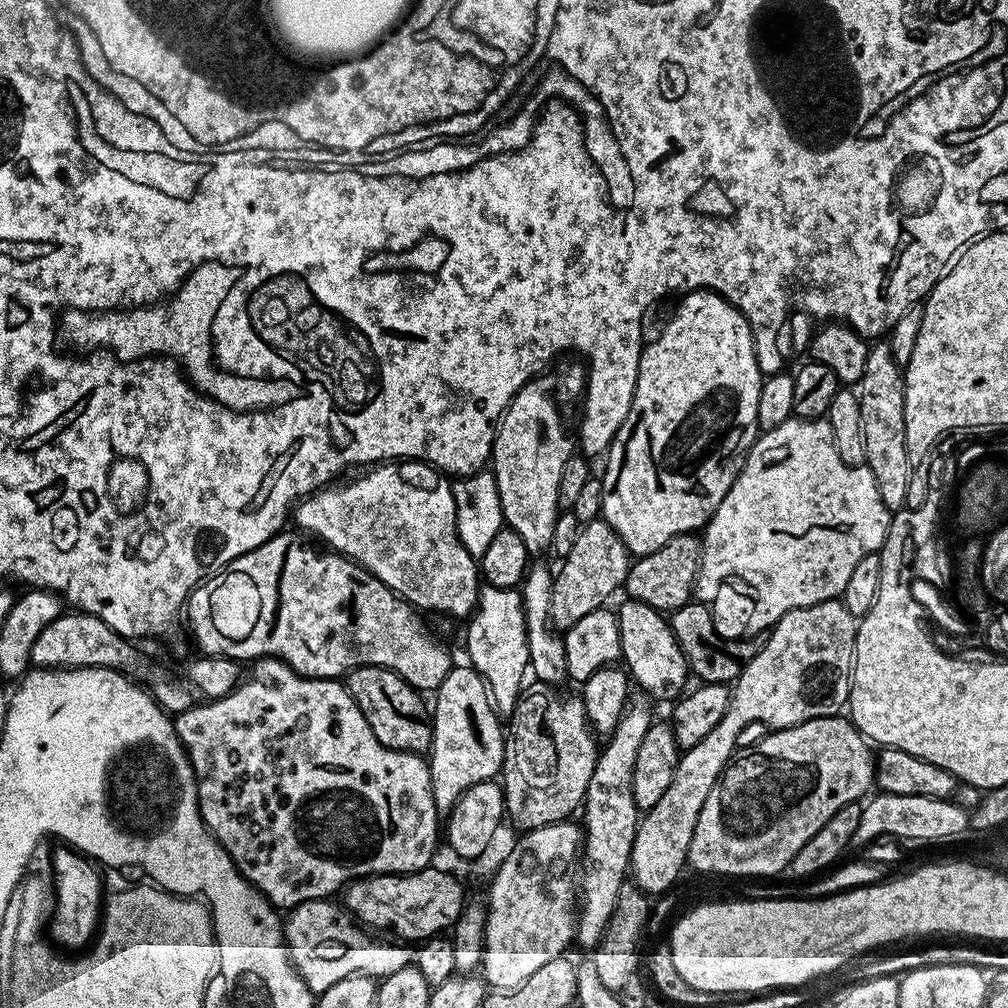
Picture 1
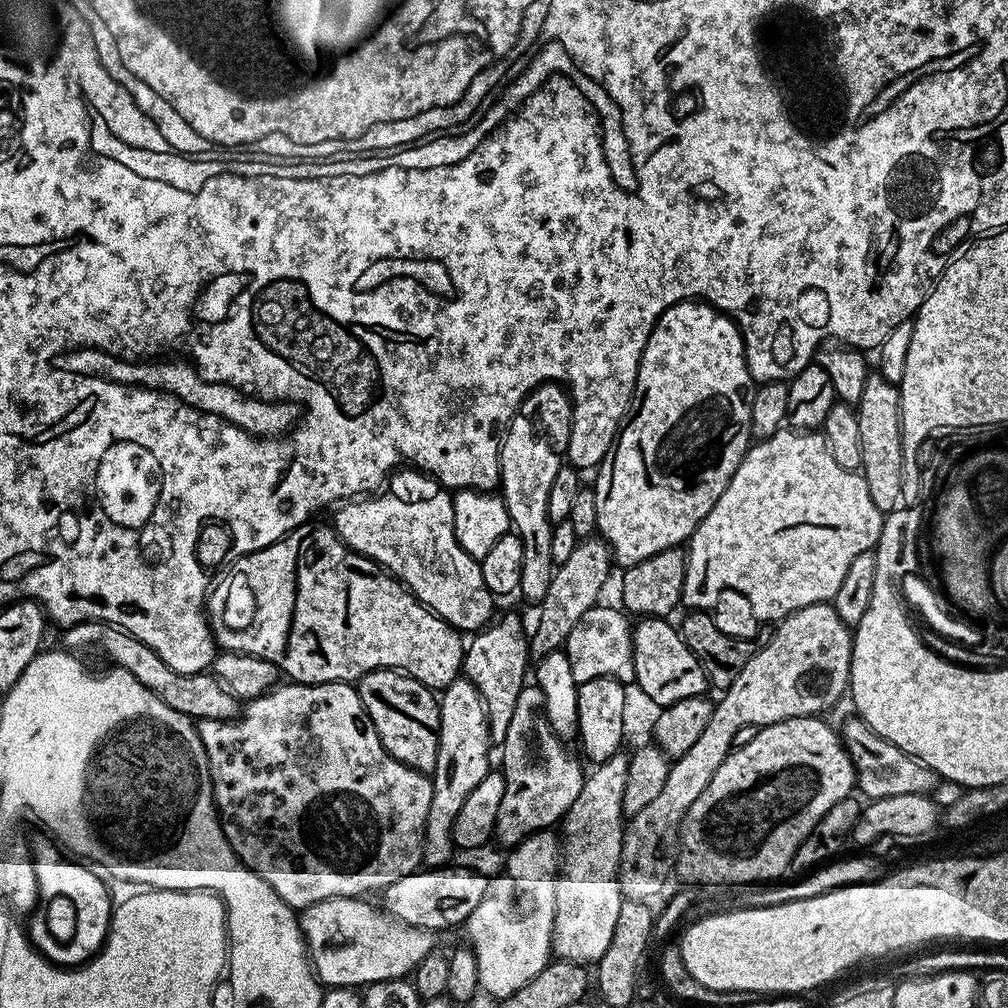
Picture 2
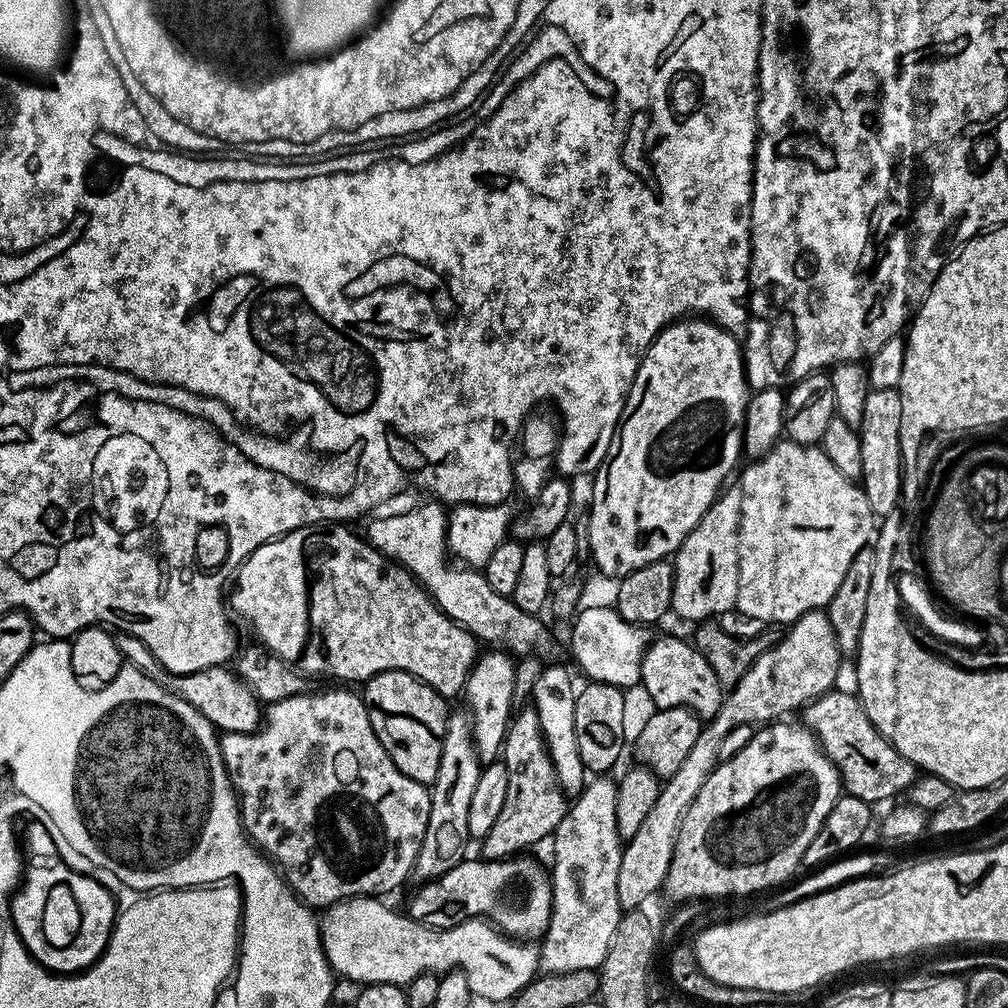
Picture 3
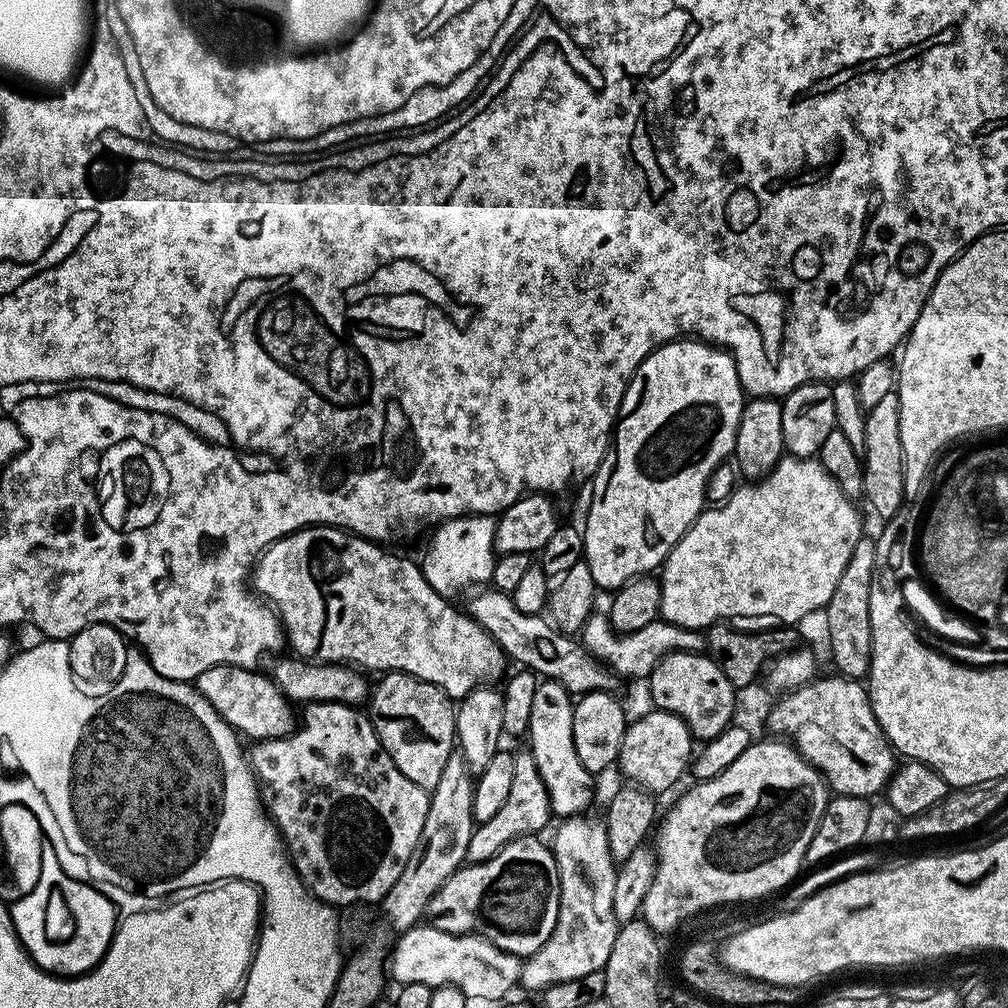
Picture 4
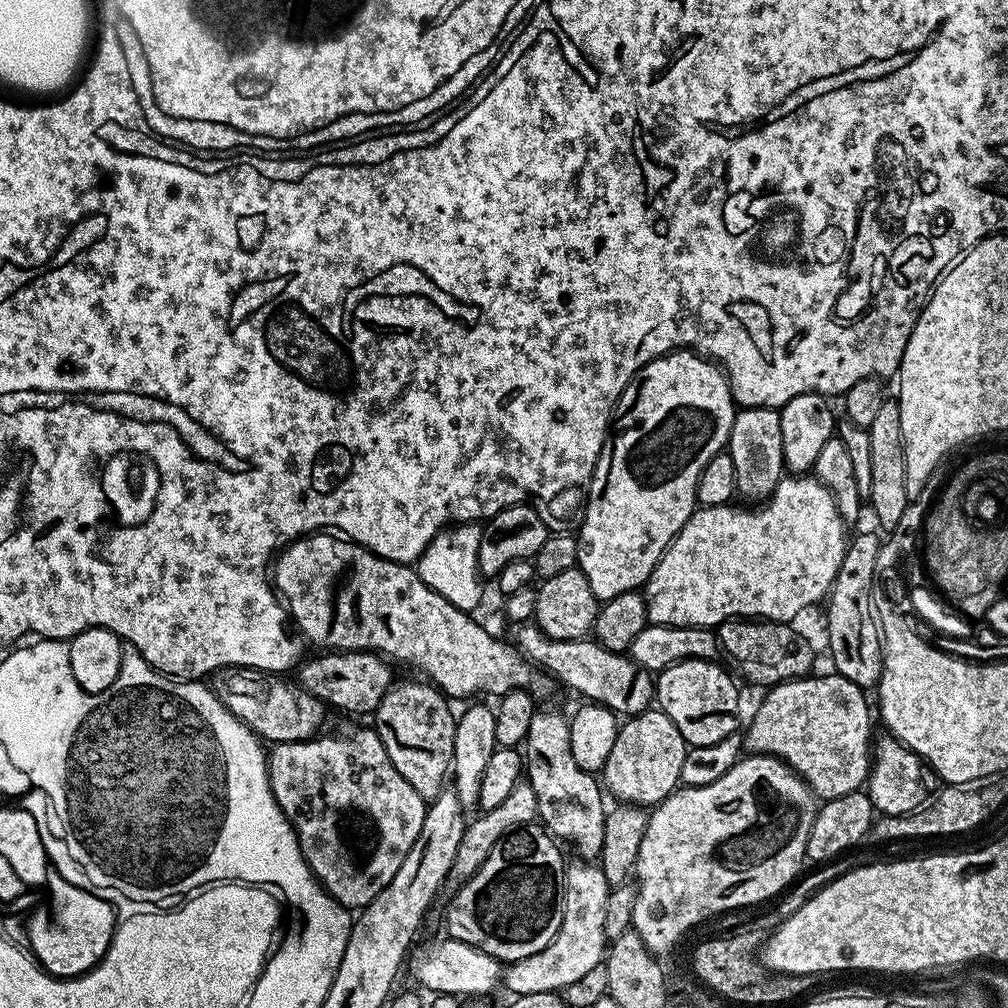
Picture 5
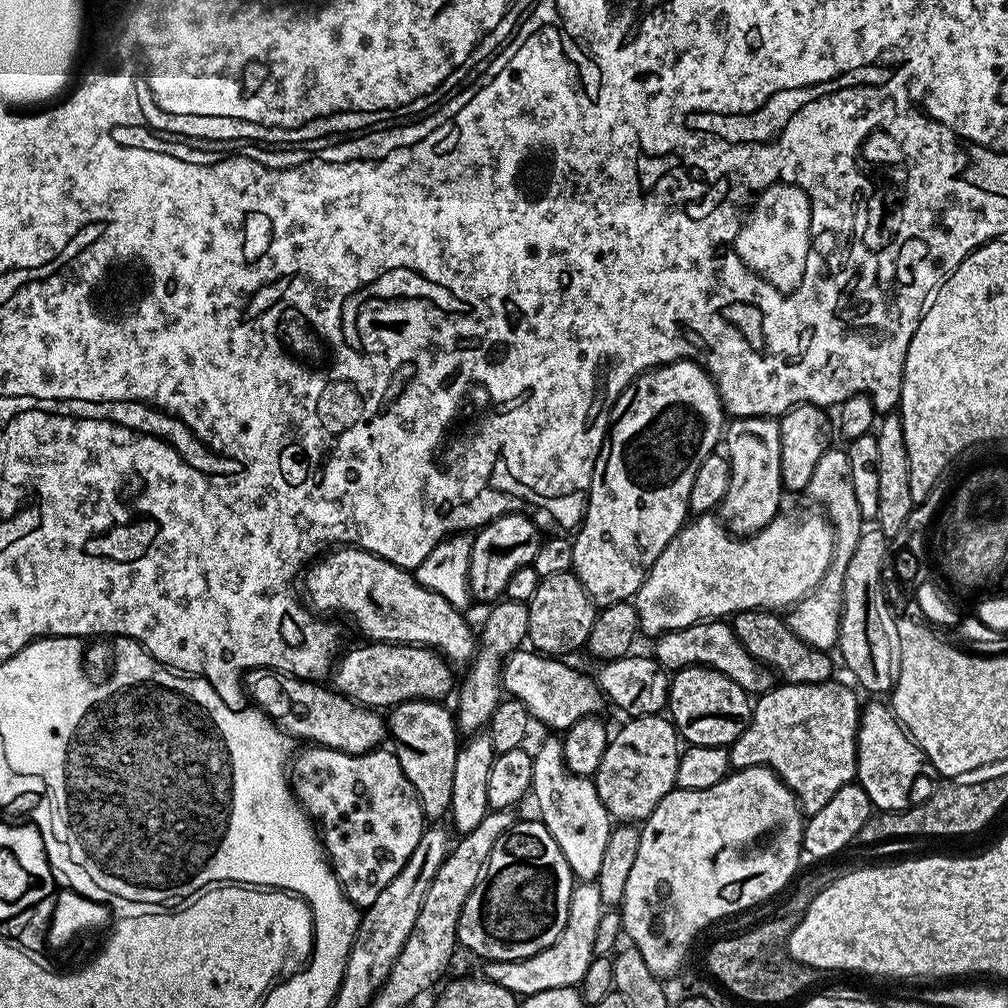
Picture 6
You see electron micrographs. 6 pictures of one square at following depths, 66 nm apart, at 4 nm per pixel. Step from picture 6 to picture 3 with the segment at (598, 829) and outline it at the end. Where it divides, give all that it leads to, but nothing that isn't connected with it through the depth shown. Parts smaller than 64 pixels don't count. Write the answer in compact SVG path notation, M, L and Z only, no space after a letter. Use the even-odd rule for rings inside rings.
M545 667L534 682L531 703L534 705L540 723L540 732L544 736L544 745L548 747L548 757L556 771L556 780L565 797L580 795L586 783L586 769L582 754L578 754L578 738L574 734L574 706L577 689L572 688L572 676L564 668Z

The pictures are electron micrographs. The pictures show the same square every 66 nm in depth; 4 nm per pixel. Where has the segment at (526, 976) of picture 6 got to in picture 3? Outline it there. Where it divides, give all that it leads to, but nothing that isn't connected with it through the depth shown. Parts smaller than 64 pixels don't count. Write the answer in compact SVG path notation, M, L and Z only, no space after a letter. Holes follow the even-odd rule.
M600 774L589 779L580 795L571 801L568 813L558 822L556 831L550 837L552 844L552 913L548 928L538 944L541 973L569 972L570 970L599 969L606 954L610 950L610 942L614 938L614 930L618 930L618 922L622 909L618 902L618 866L622 841L618 834L618 822L614 818L614 806L618 803L616 780Z

